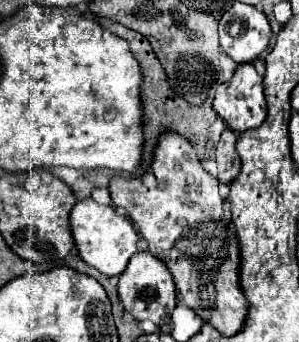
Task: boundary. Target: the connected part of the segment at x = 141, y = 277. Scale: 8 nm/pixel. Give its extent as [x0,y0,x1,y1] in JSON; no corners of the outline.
[119,252,177,326]

